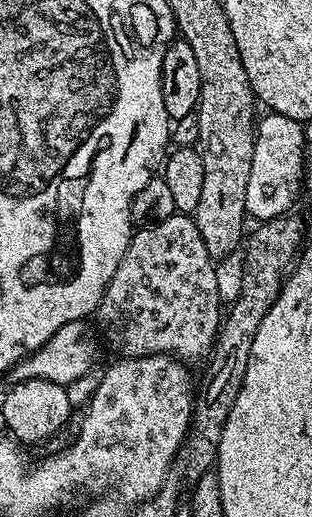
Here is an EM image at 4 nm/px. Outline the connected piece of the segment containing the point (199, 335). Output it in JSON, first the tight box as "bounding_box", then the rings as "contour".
{"bounding_box":[94,213,222,365],"contour":[[[188,213],[166,217],[166,221],[151,223],[133,234],[130,245],[110,277],[104,296],[94,312],[98,335],[117,351],[120,359],[141,359],[147,355],[170,355],[185,365],[193,365],[212,354],[220,331],[222,304],[218,295],[216,263],[208,254],[195,218]]]}

